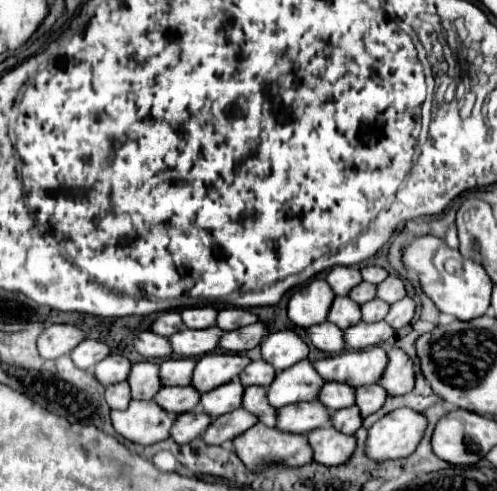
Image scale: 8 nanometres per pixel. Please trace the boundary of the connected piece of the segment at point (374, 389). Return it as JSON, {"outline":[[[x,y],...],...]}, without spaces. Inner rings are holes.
{"outline":[[[378,383],[358,387],[358,391],[356,391],[356,405],[360,407],[362,417],[368,417],[368,415],[376,413],[386,403],[386,399],[388,399],[388,393]]]}

